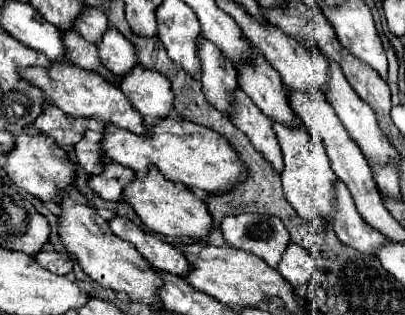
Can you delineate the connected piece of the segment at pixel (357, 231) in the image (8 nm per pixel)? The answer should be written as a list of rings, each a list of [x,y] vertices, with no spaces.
[[[339,181],[337,193],[339,195],[335,197],[335,203],[339,205],[339,209],[335,211],[335,221],[331,221],[333,231],[345,245],[349,245],[361,253],[373,255],[375,249],[379,249],[381,245],[387,243],[387,237],[383,237],[377,229],[373,229],[371,225],[367,225],[367,221],[363,221],[363,217],[355,209],[353,197],[351,197],[349,189],[343,185],[343,181]]]

